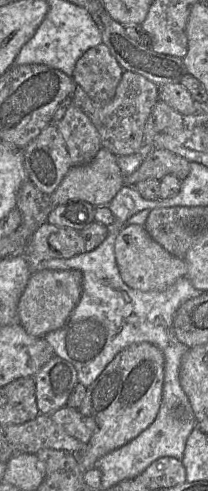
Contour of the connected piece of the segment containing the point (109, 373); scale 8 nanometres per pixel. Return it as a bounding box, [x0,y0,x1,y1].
[78,342,165,470]

